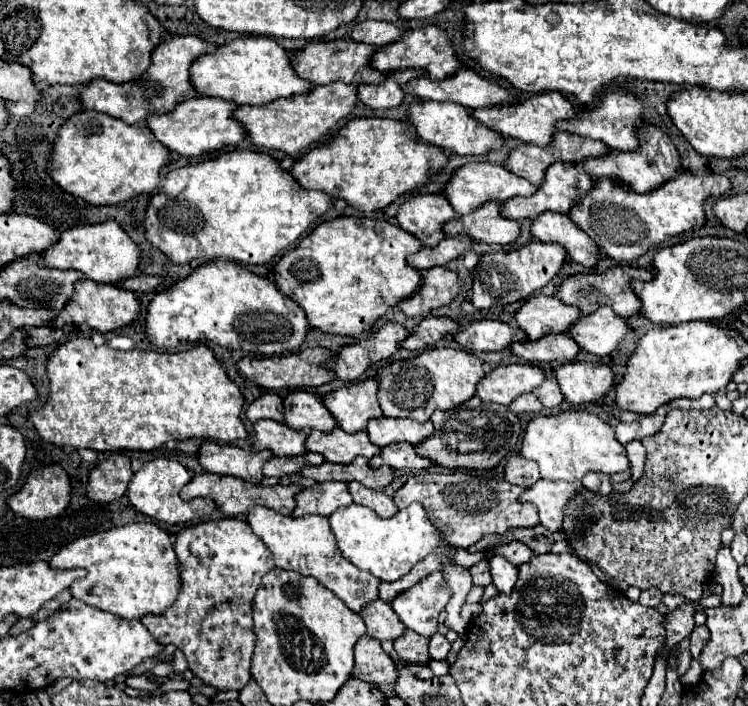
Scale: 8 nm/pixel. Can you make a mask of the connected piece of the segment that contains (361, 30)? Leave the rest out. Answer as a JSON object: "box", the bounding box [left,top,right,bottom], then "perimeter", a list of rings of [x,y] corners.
{"box":[350,21,404,47],"perimeter":[[[362,21],[356,23],[350,31],[350,39],[358,41],[358,43],[368,43],[374,47],[382,47],[388,45],[392,41],[398,41],[402,37],[404,29],[398,29],[392,23],[384,23],[384,21]]]}

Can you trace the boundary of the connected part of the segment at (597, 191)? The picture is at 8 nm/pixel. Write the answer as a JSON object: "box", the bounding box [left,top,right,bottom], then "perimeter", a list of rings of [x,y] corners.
{"box":[568,171,730,263],"perimeter":[[[682,171],[678,177],[666,181],[666,185],[654,189],[654,193],[632,193],[632,189],[626,189],[622,183],[610,181],[610,177],[594,177],[594,189],[572,205],[568,217],[596,241],[606,257],[618,263],[630,263],[668,237],[700,229],[706,223],[704,201],[710,195],[718,197],[726,191],[730,191],[728,177],[694,175],[690,171]]]}

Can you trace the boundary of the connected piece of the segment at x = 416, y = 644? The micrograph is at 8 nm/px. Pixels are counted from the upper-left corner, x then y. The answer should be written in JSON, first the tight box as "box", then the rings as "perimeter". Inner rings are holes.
{"box":[394,629,428,665],"perimeter":[[[410,629],[404,631],[402,637],[394,641],[394,651],[400,659],[412,663],[412,665],[428,665],[428,637],[422,637]]]}

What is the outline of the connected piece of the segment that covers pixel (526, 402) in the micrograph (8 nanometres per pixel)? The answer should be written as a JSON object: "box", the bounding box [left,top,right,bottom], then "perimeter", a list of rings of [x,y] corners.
{"box":[510,393,542,415],"perimeter":[[[526,393],[526,395],[516,397],[516,399],[512,401],[510,409],[512,409],[516,415],[520,415],[520,413],[534,413],[534,415],[536,415],[536,413],[540,413],[540,411],[542,411],[542,403],[538,401],[538,397],[536,397],[536,395]]]}

